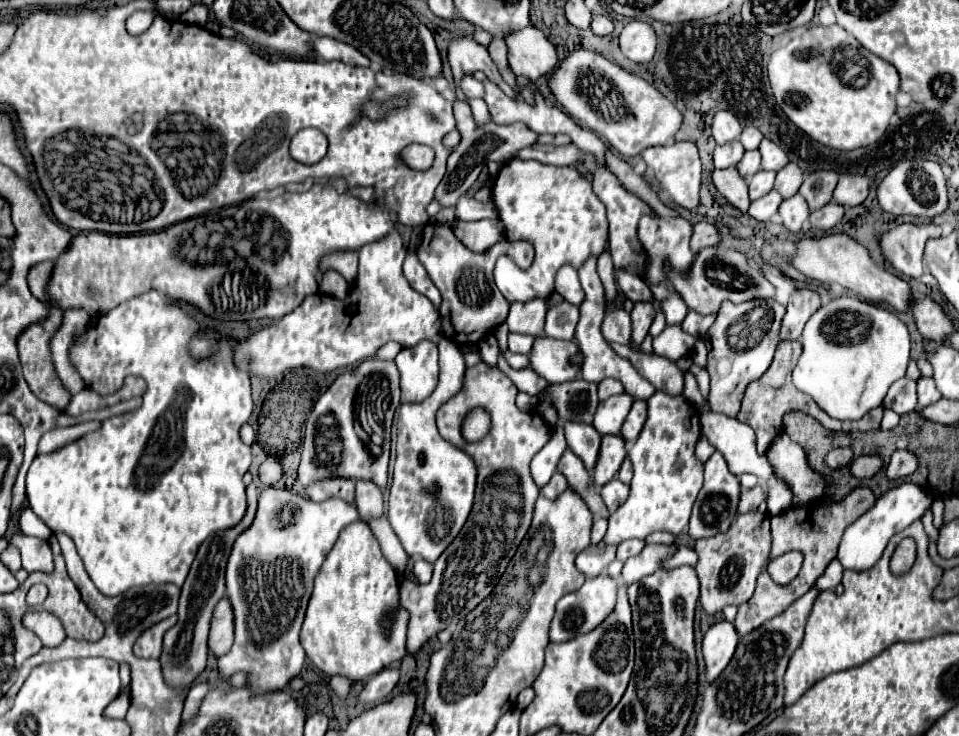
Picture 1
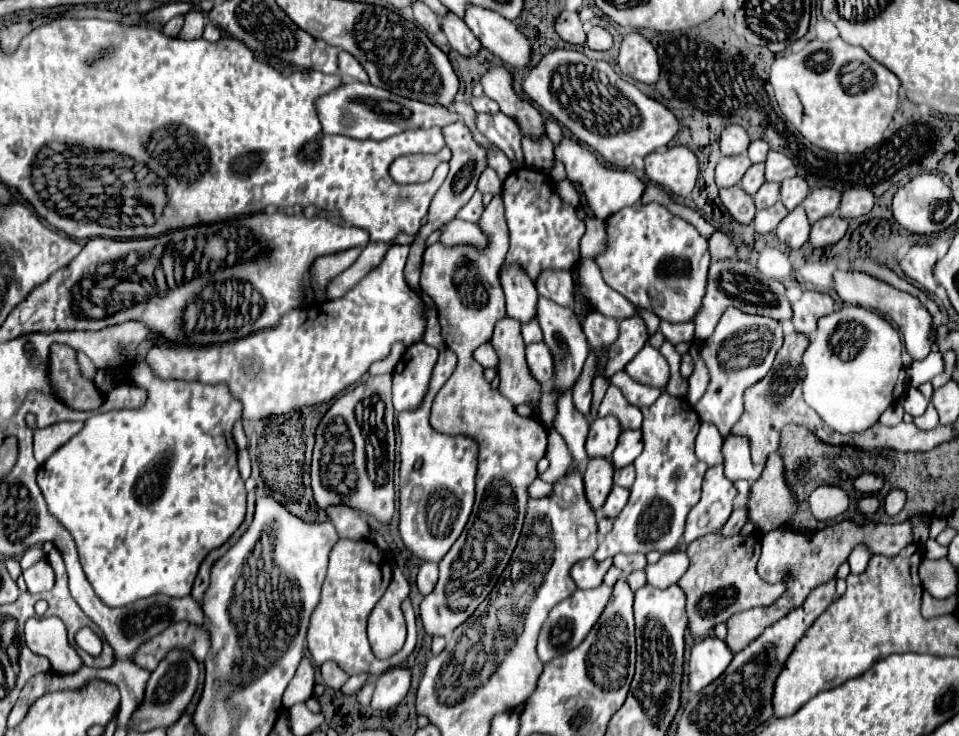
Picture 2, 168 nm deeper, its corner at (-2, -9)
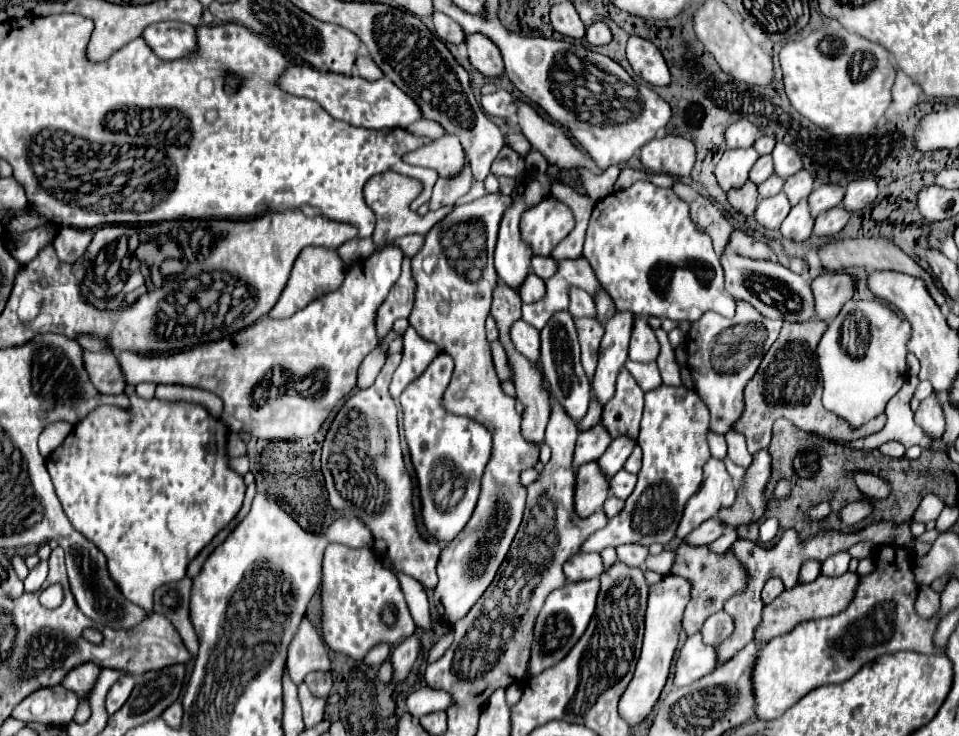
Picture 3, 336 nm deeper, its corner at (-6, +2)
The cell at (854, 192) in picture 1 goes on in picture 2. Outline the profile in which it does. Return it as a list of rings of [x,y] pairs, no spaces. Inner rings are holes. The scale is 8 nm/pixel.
[[[849,188],[843,192],[839,216],[841,218],[857,218],[867,214],[873,208],[873,194],[867,188]]]

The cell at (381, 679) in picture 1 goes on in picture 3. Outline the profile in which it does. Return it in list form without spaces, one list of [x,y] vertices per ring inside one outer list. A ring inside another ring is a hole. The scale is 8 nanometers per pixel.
[[[413,633],[411,637],[407,637],[401,645],[397,645],[393,649],[393,653],[391,653],[389,659],[391,659],[393,667],[395,667],[395,675],[393,675],[395,683],[401,683],[409,675],[415,659],[419,655],[419,651],[421,651],[421,643],[419,643],[417,633]]]

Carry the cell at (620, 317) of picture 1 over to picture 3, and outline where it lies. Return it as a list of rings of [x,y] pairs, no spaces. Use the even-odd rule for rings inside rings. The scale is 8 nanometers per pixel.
[[[579,287],[569,289],[569,313],[573,317],[595,317],[595,303],[591,295]]]

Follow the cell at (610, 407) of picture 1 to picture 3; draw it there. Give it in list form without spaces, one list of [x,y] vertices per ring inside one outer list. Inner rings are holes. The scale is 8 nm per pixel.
[[[595,425],[589,431],[579,433],[575,455],[573,455],[573,469],[577,471],[581,465],[597,461],[605,453],[609,443],[611,443],[611,437],[609,433],[605,433],[603,425]]]

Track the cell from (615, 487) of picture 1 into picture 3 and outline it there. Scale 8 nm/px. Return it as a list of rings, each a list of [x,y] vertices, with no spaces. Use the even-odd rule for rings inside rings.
[[[621,469],[615,477],[609,479],[609,489],[611,489],[611,493],[613,493],[615,497],[619,497],[619,499],[625,501],[625,499],[631,495],[635,483],[637,483],[637,477],[631,475],[631,473],[627,473],[625,469]]]

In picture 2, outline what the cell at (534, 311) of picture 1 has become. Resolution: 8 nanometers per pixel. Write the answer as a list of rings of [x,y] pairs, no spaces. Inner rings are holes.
[[[509,266],[501,274],[501,286],[507,298],[507,316],[527,324],[537,318],[539,292],[519,266]]]

